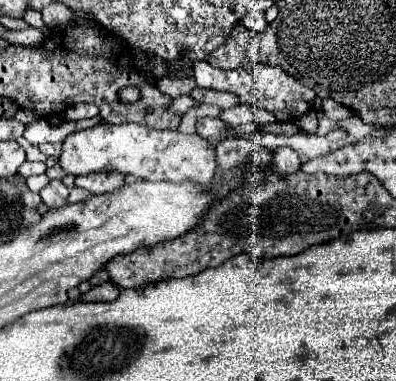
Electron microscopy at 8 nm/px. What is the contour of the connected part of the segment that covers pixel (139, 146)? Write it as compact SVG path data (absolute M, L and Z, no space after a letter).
M96 124L88 130L74 132L64 140L58 160L64 172L72 176L118 170L142 180L192 180L200 186L208 186L216 172L216 154L208 140L198 134L152 130L140 124Z

